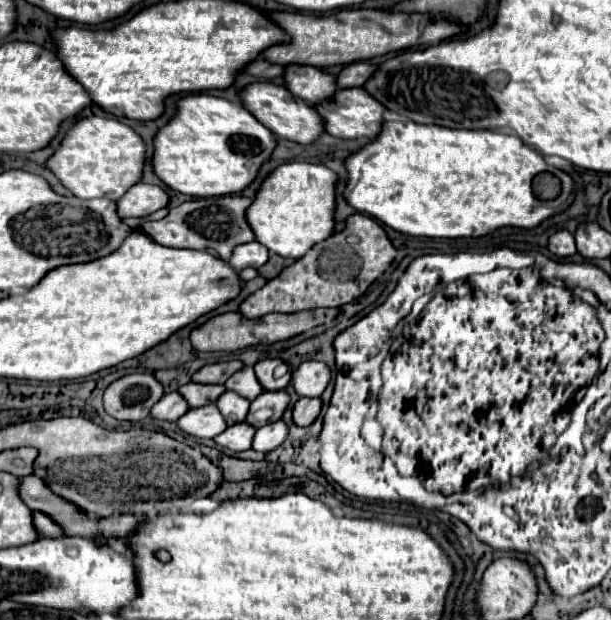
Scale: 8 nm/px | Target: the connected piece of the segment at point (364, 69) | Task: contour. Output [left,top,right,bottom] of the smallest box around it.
[338,63,378,89]

